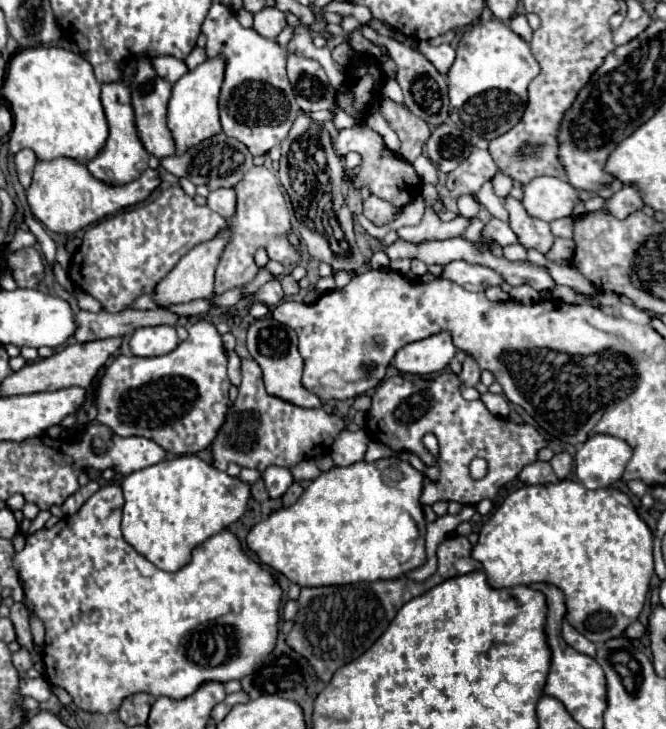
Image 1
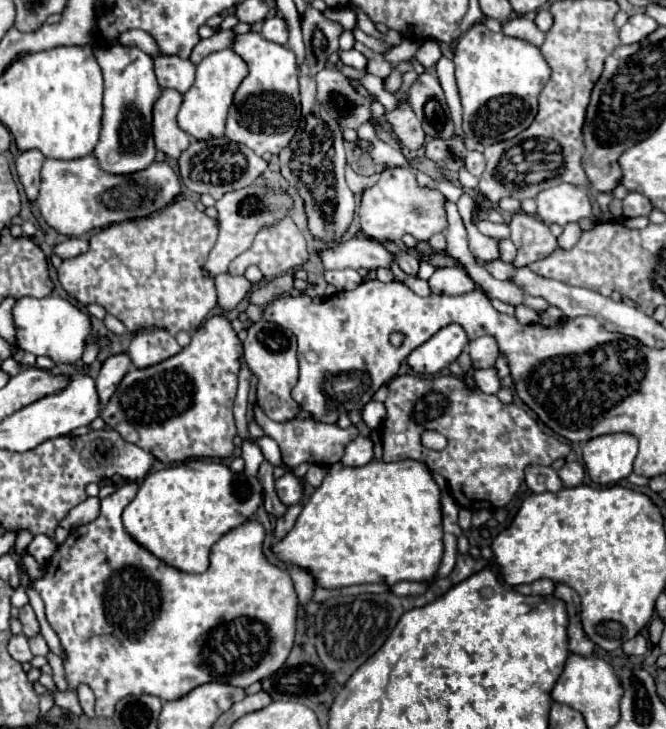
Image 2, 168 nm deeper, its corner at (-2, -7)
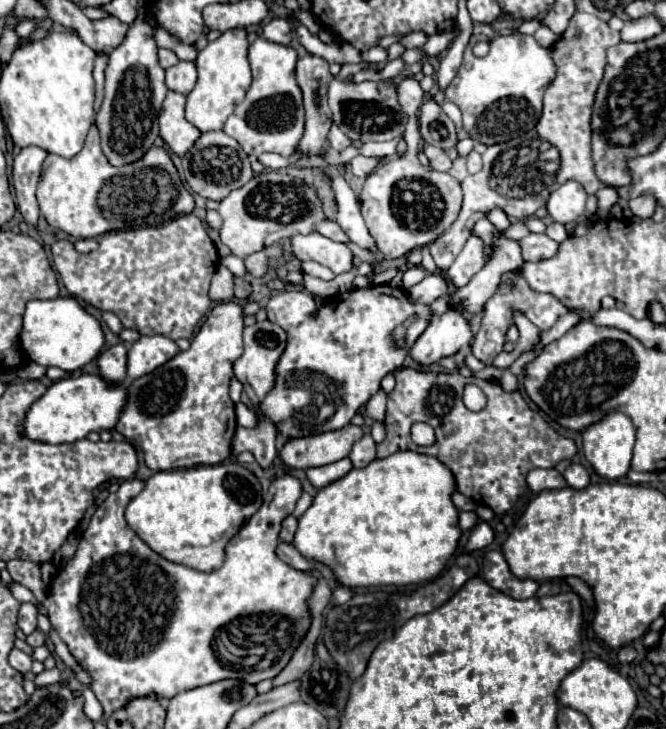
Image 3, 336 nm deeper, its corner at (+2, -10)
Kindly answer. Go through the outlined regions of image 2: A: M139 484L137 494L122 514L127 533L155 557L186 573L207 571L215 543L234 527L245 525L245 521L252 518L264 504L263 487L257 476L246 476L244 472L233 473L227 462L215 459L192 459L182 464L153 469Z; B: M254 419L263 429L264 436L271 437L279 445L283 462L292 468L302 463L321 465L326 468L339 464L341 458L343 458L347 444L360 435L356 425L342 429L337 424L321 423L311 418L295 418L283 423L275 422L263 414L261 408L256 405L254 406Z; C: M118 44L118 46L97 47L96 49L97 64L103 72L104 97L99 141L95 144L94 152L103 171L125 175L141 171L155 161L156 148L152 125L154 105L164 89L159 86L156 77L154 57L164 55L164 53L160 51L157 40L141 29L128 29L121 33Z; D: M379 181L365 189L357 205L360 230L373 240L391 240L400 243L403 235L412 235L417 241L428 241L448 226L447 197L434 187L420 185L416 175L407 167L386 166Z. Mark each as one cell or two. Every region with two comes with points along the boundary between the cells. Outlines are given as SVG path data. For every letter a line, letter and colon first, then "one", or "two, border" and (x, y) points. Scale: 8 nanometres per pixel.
A: one
B: one
C: two, border (119, 45), (135, 45), (153, 57)
D: one

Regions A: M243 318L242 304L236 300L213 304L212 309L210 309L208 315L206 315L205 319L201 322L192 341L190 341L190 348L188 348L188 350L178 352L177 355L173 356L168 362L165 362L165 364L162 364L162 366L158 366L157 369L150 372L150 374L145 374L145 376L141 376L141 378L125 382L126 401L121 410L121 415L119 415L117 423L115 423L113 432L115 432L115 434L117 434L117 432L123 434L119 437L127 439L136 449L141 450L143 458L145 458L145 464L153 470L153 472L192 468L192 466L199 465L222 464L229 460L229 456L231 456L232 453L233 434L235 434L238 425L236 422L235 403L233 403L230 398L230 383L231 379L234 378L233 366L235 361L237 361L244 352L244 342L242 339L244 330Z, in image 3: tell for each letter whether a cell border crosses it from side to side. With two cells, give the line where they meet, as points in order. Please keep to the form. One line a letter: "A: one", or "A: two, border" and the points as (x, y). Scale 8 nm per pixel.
A: one

